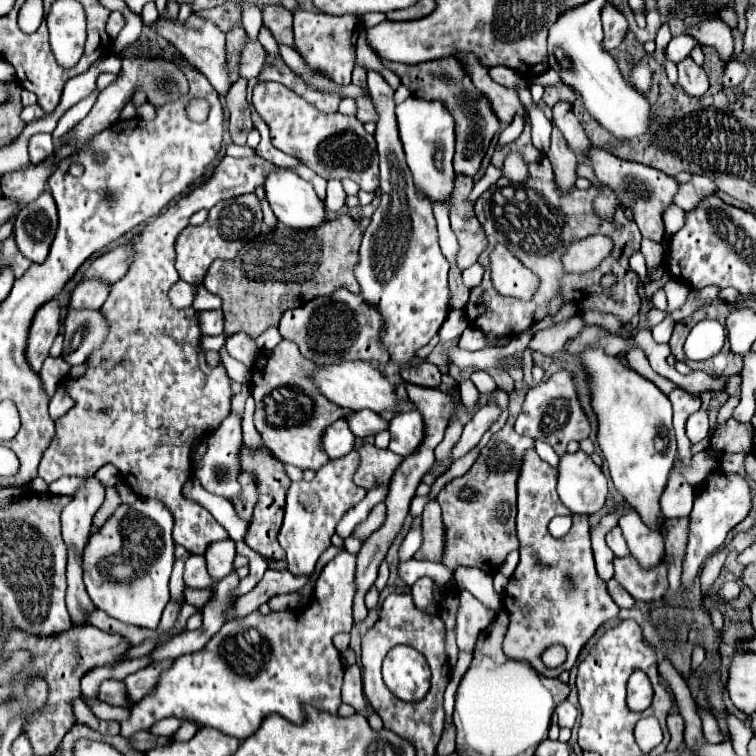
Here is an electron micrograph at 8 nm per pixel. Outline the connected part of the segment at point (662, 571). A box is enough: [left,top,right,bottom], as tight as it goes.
[615,557,667,601]

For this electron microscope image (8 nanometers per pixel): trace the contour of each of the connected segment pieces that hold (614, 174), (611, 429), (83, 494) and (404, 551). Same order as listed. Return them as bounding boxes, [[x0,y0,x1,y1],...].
[[585,147,679,243],[581,349,677,529],[61,479,105,557],[399,529,421,561]]

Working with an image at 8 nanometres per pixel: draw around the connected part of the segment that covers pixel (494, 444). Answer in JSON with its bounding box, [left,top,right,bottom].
[437,423,533,573]

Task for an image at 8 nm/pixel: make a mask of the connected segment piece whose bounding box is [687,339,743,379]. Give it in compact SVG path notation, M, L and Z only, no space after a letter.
M725 339L725 345L723 345L723 349L717 355L713 355L713 357L709 357L705 361L687 361L687 365L691 369L705 371L711 377L729 379L729 377L741 373L741 369L743 369L743 355L735 355L729 349L729 341Z

